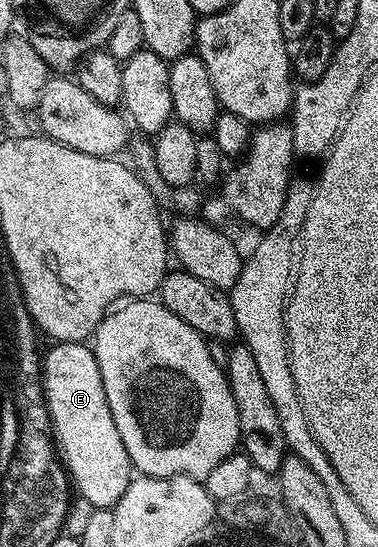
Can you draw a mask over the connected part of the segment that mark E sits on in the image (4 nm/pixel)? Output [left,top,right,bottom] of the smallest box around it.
[42,341,132,509]

